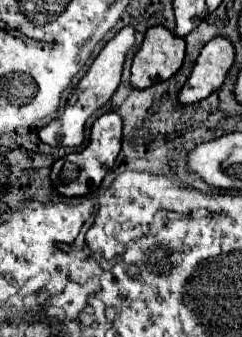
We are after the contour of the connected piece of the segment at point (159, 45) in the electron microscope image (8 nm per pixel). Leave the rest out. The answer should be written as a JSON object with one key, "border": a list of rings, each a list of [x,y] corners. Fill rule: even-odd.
{"border":[[[151,27],[131,65],[133,89],[147,89],[175,75],[185,57],[185,41],[165,27]]]}

